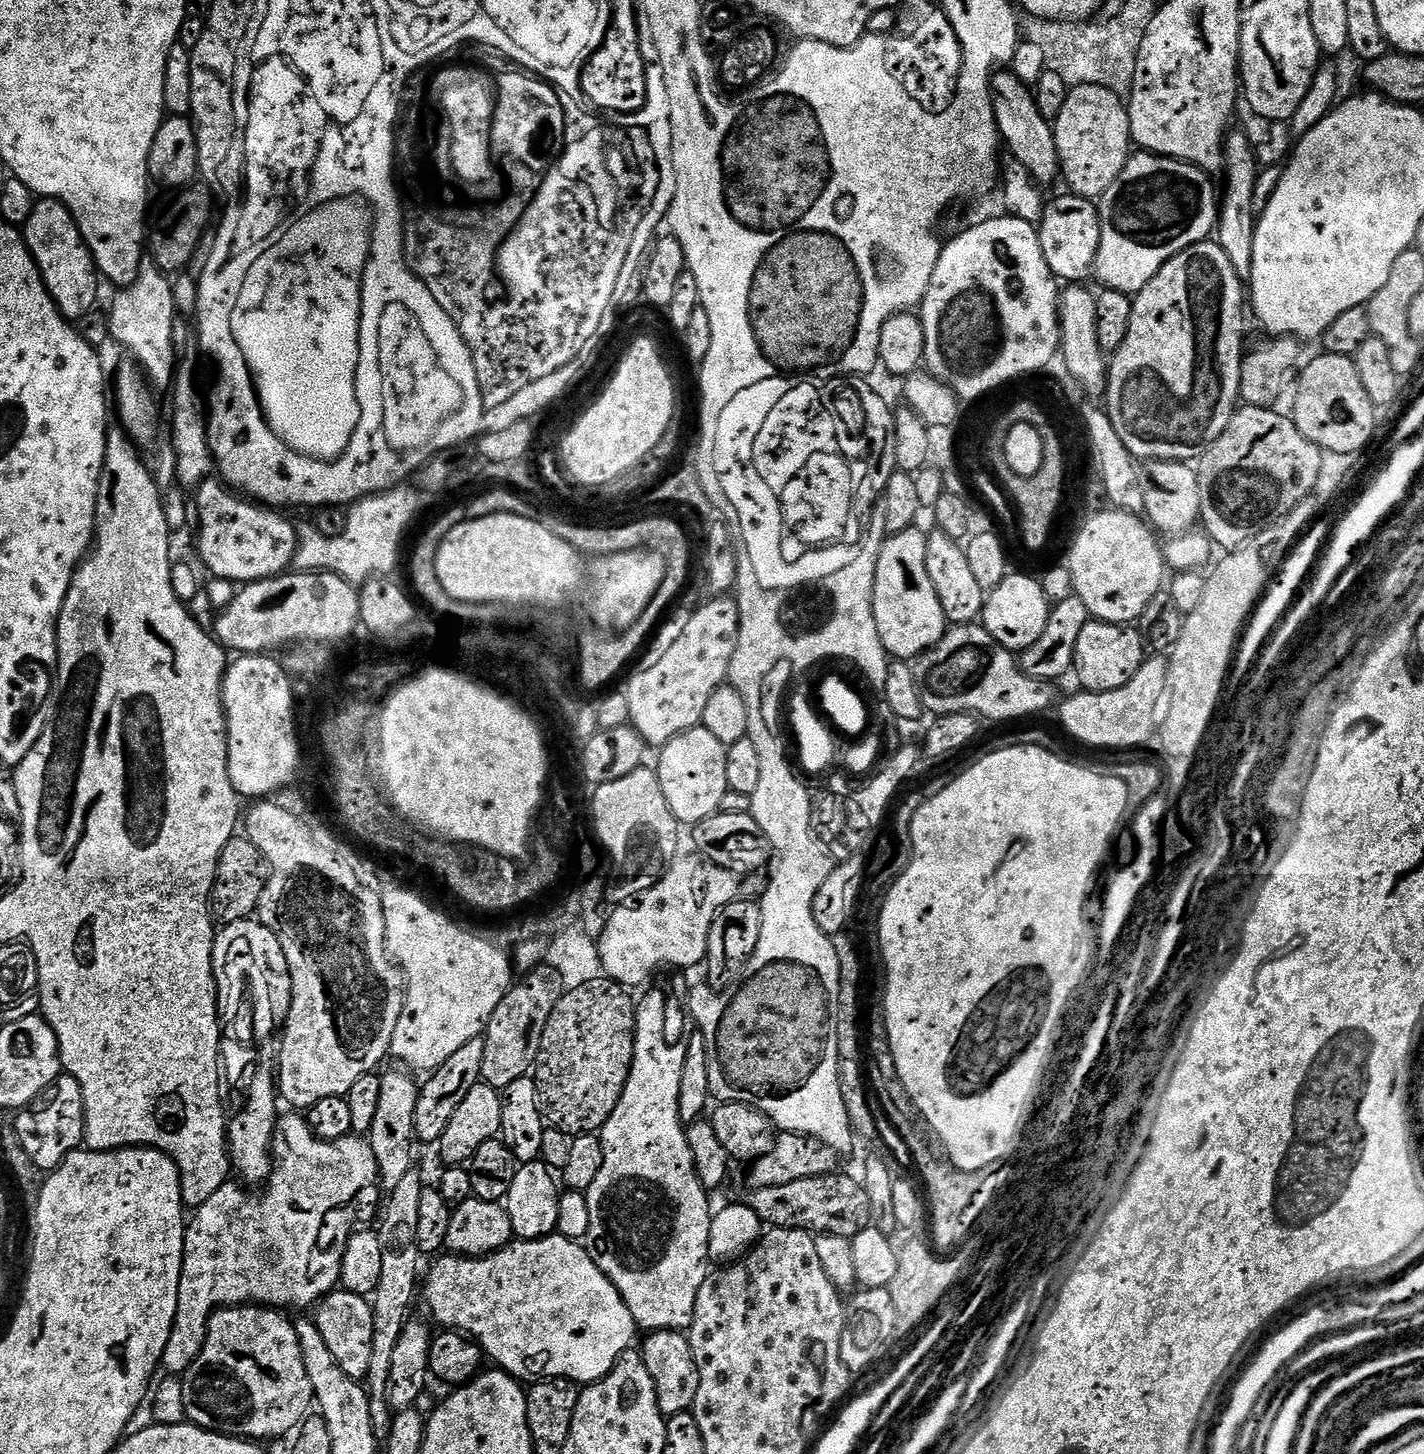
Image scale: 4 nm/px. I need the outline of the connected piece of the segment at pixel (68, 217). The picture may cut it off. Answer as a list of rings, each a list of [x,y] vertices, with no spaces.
[[[37,199],[30,218],[22,225],[22,235],[61,316],[75,318],[93,311],[98,269],[92,261],[92,251],[86,247],[80,236],[76,219],[65,204],[60,200]]]

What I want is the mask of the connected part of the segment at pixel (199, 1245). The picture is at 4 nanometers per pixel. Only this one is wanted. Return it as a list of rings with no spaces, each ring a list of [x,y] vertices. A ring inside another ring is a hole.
[[[281,1115],[277,1119],[272,1135],[272,1174],[263,1185],[260,1200],[251,1196],[247,1187],[229,1182],[202,1207],[195,1209],[193,1216],[196,1217],[187,1221],[182,1278],[178,1286],[178,1314],[162,1361],[163,1371],[168,1371],[165,1373],[183,1374],[196,1361],[213,1312],[241,1306],[267,1306],[273,1310],[311,1309],[340,1284],[340,1263],[344,1253],[339,1247],[335,1248],[334,1237],[320,1235],[328,1224],[328,1216],[332,1216],[334,1235],[343,1237],[349,1231],[348,1223],[358,1219],[364,1208],[360,1195],[365,1192],[372,1196],[378,1192],[378,1162],[367,1139],[349,1134],[337,1140],[319,1140],[303,1115],[292,1115],[296,1116]]]

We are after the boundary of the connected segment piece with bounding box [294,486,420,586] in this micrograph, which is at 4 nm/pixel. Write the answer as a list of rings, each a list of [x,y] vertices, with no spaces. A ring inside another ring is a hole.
[[[397,486],[357,500],[347,509],[348,521],[337,536],[324,537],[320,532],[301,531],[296,546],[295,571],[333,572],[353,586],[372,577],[387,577],[400,560],[404,531],[412,524],[420,508],[420,496],[409,486]]]

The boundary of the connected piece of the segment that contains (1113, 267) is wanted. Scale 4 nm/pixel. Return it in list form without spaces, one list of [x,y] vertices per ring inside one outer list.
[[[1143,150],[1129,155],[1118,178],[1110,182],[1110,190],[1098,198],[1100,241],[1094,267],[1095,279],[1100,279],[1103,287],[1135,294],[1145,288],[1150,278],[1154,278],[1154,274],[1158,274],[1170,258],[1190,246],[1205,243],[1218,223],[1218,192],[1212,189],[1208,180],[1211,179],[1201,168],[1172,160],[1169,156],[1158,156]]]

